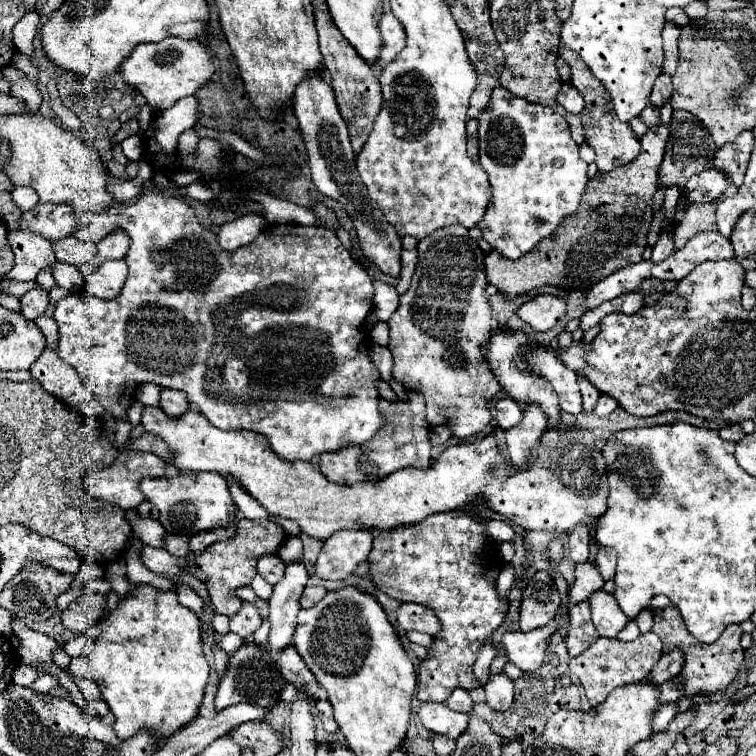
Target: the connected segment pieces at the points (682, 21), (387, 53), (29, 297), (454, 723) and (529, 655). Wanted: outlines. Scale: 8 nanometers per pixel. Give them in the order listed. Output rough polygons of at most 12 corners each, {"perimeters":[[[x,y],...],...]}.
{"perimeters":[[[681,8],[667,10],[667,22],[685,26],[689,18]],[[385,12],[379,30],[383,70],[405,46],[405,30],[393,12]],[[35,284],[20,298],[27,320],[44,314],[47,292]],[[425,702],[421,724],[433,734],[459,738],[469,718],[445,704]],[[555,622],[505,632],[501,652],[523,672],[543,664]]]}

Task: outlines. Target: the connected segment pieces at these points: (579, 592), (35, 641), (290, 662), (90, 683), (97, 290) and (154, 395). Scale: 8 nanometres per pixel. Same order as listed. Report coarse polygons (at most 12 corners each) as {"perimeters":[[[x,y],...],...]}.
{"perimeters":[[[577,564],[569,606],[603,588],[597,564]],[[15,616],[13,634],[21,638],[21,662],[51,660],[53,638],[27,628]],[[293,644],[281,650],[281,672],[317,698],[315,676]],[[73,678],[87,700],[101,698],[93,678]],[[125,260],[103,262],[85,286],[103,300],[119,296]],[[141,384],[137,400],[145,406],[159,406],[161,388]]]}

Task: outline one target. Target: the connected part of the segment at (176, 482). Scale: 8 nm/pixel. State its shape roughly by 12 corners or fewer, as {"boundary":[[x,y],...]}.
{"boundary":[[219,474],[141,480],[169,534],[225,526],[233,506]]}

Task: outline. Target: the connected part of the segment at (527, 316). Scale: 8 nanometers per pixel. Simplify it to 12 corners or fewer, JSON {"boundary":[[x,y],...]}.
{"boundary":[[541,294],[517,314],[533,330],[551,330],[567,314],[557,296]]}

